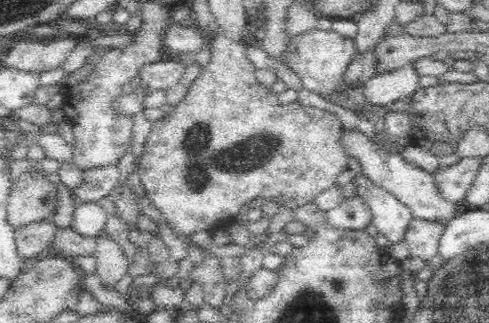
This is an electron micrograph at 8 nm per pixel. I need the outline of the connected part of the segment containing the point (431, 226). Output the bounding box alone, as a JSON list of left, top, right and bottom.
[403,220,445,261]

